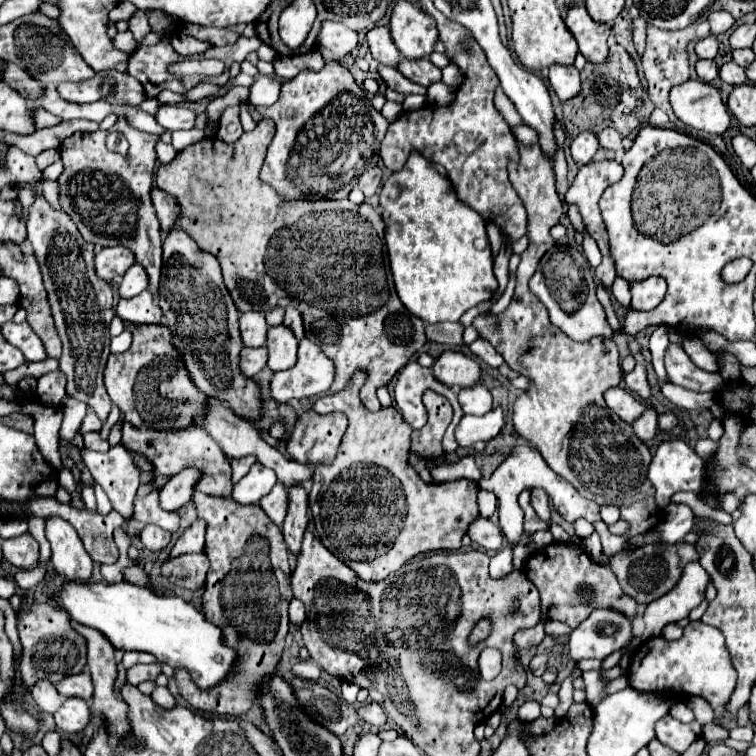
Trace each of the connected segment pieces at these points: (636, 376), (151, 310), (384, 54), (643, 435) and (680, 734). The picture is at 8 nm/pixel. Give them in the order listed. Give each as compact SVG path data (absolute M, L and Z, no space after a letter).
M635 365L635 369L631 373L625 373L625 385L629 391L633 391L635 395L639 395L643 401L647 401L651 397L649 391L649 383L647 383L647 373L643 365Z
M143 291L141 295L131 299L121 299L117 305L117 315L127 323L153 323L153 325L163 323L161 307L157 305L157 299L149 291Z
M373 27L369 33L367 33L367 43L371 47L371 55L383 63L383 65L391 65L391 67L397 67L399 63L399 51L397 51L397 45L393 43L391 39L391 31L387 27Z
M647 405L647 411L643 411L643 415L639 415L631 423L631 427L633 427L633 431L639 439L653 439L659 433L659 429L657 429L657 411L651 405Z
M665 715L655 725L655 737L675 753L683 753L695 739L701 737L701 725L697 721L685 725L671 715Z

